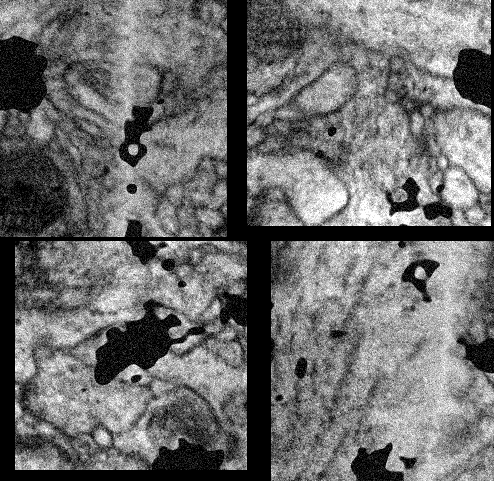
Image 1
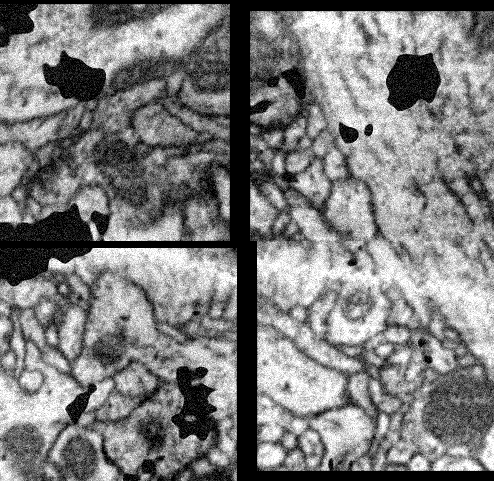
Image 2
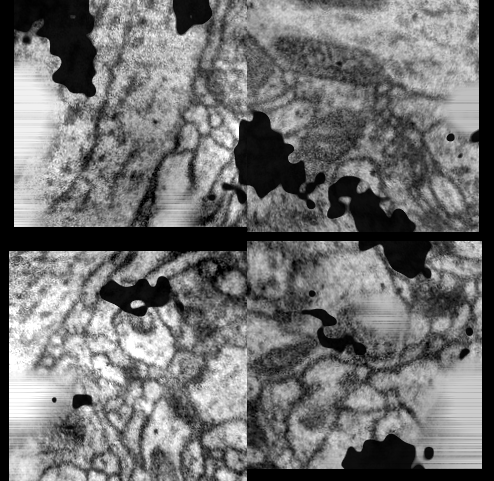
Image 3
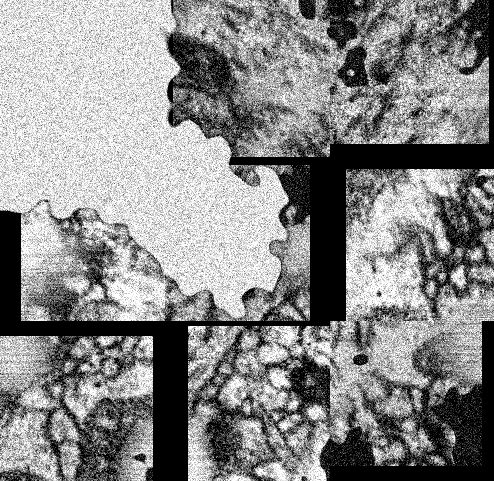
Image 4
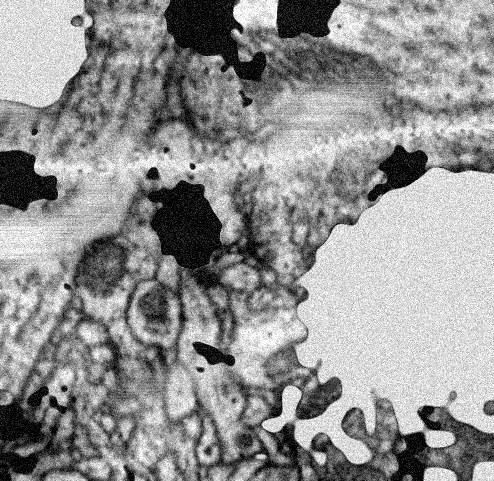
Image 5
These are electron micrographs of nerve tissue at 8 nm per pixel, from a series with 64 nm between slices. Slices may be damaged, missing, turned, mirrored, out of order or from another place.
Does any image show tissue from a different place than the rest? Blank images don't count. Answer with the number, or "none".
none

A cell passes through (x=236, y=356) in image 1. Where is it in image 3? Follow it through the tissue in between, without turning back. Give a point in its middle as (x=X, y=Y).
(x=449, y=355)

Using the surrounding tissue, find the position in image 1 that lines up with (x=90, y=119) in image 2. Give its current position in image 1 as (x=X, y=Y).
(x=394, y=82)

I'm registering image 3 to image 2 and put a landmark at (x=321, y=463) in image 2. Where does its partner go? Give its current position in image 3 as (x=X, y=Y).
(x=183, y=480)

